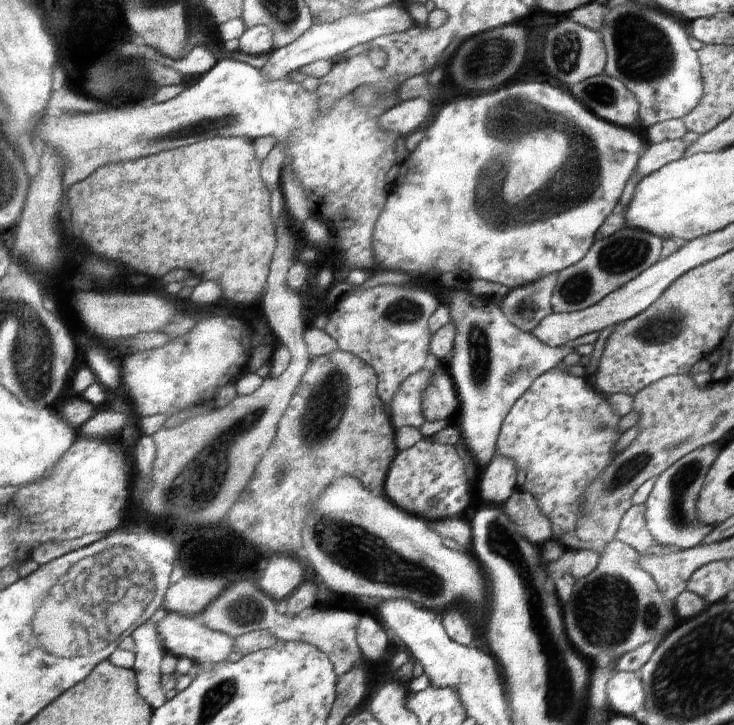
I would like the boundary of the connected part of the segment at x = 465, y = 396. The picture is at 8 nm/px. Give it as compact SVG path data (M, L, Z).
M450 288L449 314L451 324L455 326L455 347L452 359L446 363L448 374L451 376L460 404L457 406L454 422L461 431L462 442L468 447L479 472L491 462L495 456L497 441L512 406L533 386L534 380L542 374L552 371L562 365L563 359L574 352L571 344L564 347L550 347L539 342L529 333L520 331L501 312L498 299L474 296L470 289L457 290Z

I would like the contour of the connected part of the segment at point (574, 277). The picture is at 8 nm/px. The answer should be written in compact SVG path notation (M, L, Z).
M626 226L615 234L596 240L584 259L558 273L551 297L551 308L556 313L572 313L597 304L610 292L625 286L644 270L653 266L662 256L663 239Z

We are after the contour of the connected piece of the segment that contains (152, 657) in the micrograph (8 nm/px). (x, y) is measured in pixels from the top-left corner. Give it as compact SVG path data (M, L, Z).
M157 621L146 622L134 632L138 660L136 672L139 676L139 687L142 696L148 700L152 708L159 709L169 701L164 691L167 680L163 662L168 652L160 640Z

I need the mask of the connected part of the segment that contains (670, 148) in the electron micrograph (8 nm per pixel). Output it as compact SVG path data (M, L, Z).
M681 139L672 141L663 141L652 143L644 152L643 158L639 161L638 167L634 172L621 195L619 208L626 208L632 199L636 186L646 177L656 173L665 165L684 158L687 146L690 142L684 142Z

